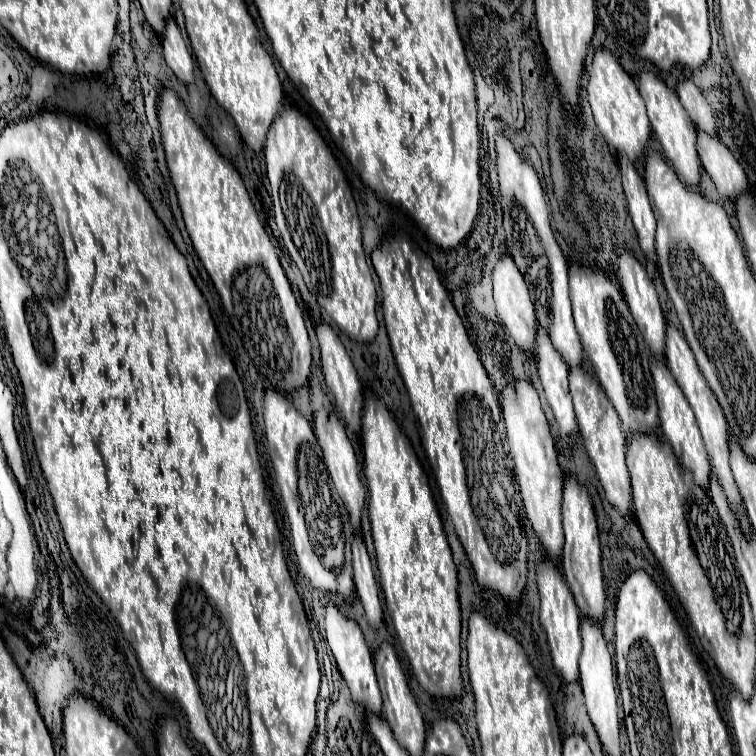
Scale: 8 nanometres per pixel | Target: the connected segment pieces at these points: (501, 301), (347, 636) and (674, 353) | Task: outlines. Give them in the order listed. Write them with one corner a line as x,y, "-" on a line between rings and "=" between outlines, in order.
504,253
494,271
492,271
492,283
494,283
494,301
496,301
496,309
498,309
498,315
502,319
502,323
508,327
510,335
514,337
516,345
522,349
522,351
534,351
534,339
536,339
536,327
538,327
538,321
536,321
536,315
534,315
534,303
530,299
530,293
528,293
528,287
526,287
526,281
522,277
522,273
518,271
516,263
510,259
508,253
=
328,601
326,605
326,643
334,653
334,659
338,663
338,669
344,677
344,681
350,687
352,699
360,705
366,707
366,711
372,713
382,713
382,697
380,697
380,689
378,689
378,681
376,681
376,673
374,673
374,663
372,663
372,655
370,649
364,641
364,635
358,627
356,621
348,619
336,605
334,601
=
668,325
668,335
666,335
666,365
668,369
672,371
674,379
678,381
678,385
682,387
688,403
692,405
694,409
694,415
696,415
696,421
698,421
698,427
702,431
702,439
704,439
704,445
706,445
706,451
708,451
708,457
710,457
710,465
712,465
712,471
718,475
720,479
720,485
724,487
724,493
728,495
728,501
732,503
732,509
740,515
740,523
742,523
742,531
744,535
752,535
752,529
750,529
750,523
748,523
748,517
746,517
746,511
742,507
742,499
740,499
740,493
738,493
738,487
736,487
736,481
732,477
732,471
730,471
730,463
728,463
728,423
726,423
726,417
722,413
722,407
718,403
718,399
714,397
712,389
708,387
698,363
696,363
696,357
686,341
686,337
674,327
674,325

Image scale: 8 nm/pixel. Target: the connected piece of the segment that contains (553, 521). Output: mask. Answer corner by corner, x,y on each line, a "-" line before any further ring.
516,381
514,385
504,387
500,405
502,405
502,417
506,423
506,431
508,431
510,455
514,459
516,481
520,485
520,495
524,499
526,517
530,519
550,559
556,563
562,555
562,545
564,545
564,533
562,533
564,475
558,465
558,459
554,459
554,453
548,451
548,441
552,439
550,425
542,411
540,397
530,381

